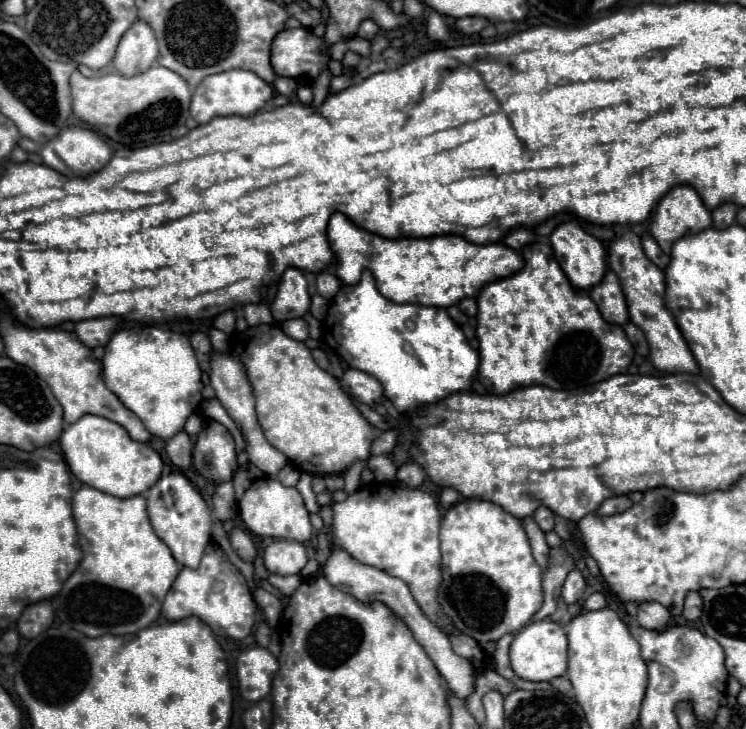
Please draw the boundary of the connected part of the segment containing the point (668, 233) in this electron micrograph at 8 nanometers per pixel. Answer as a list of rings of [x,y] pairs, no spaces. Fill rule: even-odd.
[[[674,186],[656,206],[654,216],[650,218],[650,222],[644,226],[644,232],[648,232],[658,246],[662,248],[664,254],[670,254],[670,248],[676,240],[680,240],[680,236],[686,234],[696,234],[702,232],[704,228],[712,226],[712,216],[710,210],[704,206],[702,198],[698,196],[698,192],[692,186]]]

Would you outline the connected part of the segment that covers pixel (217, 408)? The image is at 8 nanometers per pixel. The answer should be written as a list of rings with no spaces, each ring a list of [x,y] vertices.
[[[214,398],[214,400],[206,400],[204,404],[202,404],[202,412],[204,412],[204,416],[206,418],[212,418],[212,420],[216,420],[216,422],[220,422],[220,424],[224,424],[226,428],[228,428],[228,432],[234,436],[234,440],[236,440],[236,446],[238,446],[238,452],[244,448],[244,440],[242,440],[242,434],[238,432],[238,428],[236,428],[236,424],[232,422],[232,418],[228,416],[228,412],[224,410],[224,406]]]

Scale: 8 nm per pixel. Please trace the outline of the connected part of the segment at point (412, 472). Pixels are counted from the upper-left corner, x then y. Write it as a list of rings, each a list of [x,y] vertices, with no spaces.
[[[404,464],[396,472],[396,482],[406,484],[408,488],[418,488],[424,482],[424,472],[418,464]]]

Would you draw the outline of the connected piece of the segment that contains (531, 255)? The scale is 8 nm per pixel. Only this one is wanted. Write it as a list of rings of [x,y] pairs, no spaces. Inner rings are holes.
[[[534,242],[528,248],[524,248],[520,254],[524,256],[524,262],[526,262],[524,268],[520,272],[516,272],[514,276],[510,276],[510,278],[486,284],[480,290],[478,298],[476,298],[478,300],[478,328],[476,328],[476,336],[480,340],[480,370],[478,370],[478,378],[484,384],[484,388],[488,392],[492,392],[492,394],[506,394],[506,392],[510,392],[510,390],[514,390],[518,386],[532,386],[532,384],[542,384],[542,386],[548,386],[548,388],[554,388],[554,390],[576,390],[576,388],[588,388],[588,386],[592,386],[596,382],[602,382],[602,380],[614,376],[614,374],[624,374],[628,370],[632,358],[634,358],[632,344],[628,342],[628,338],[626,338],[626,334],[624,334],[624,330],[620,326],[612,326],[600,316],[600,312],[598,312],[596,304],[592,302],[588,292],[574,290],[570,286],[568,278],[564,276],[562,268],[558,266],[558,262],[554,258],[554,252],[552,252],[550,244]]]

